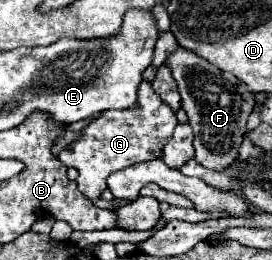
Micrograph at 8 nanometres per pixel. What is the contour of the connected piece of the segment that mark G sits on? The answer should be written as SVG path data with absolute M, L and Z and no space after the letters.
M141 82L139 108L135 108L135 110L107 110L101 118L93 120L83 130L83 136L77 142L67 146L59 154L59 160L65 166L73 166L79 170L79 180L77 180L79 190L89 200L97 200L97 198L101 198L101 192L107 188L105 180L111 172L123 170L123 168L133 166L137 162L159 158L165 142L173 134L175 124L177 124L175 112L153 92L149 82Z

